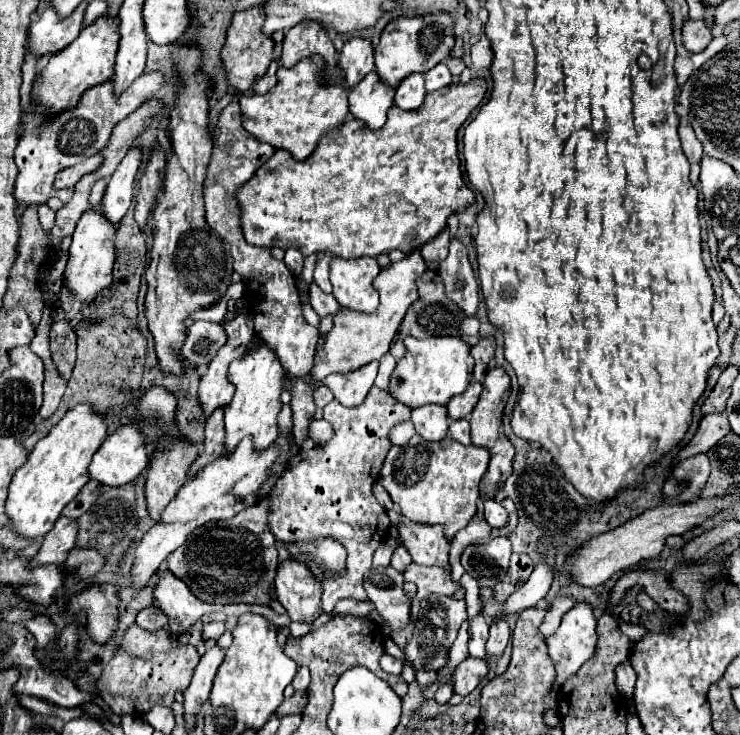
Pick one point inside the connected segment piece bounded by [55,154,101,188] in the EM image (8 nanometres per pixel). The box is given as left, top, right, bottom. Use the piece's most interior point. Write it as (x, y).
(68, 178)

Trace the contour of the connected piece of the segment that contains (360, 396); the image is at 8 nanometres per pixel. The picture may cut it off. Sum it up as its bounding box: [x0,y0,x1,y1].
[323,362,377,406]

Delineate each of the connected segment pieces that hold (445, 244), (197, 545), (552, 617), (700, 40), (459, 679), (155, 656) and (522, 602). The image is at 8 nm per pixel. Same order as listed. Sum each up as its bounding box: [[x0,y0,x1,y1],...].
[[421,228,449,262],[169,500,277,604],[539,596,577,638],[681,20,713,52],[453,658,489,696],[97,624,199,716],[503,564,553,616]]

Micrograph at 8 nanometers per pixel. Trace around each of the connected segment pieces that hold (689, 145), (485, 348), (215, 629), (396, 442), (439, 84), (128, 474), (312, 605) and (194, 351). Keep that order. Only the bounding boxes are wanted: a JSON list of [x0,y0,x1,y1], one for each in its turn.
[[679,116,703,184],[471,338,495,380],[201,622,225,642],[391,422,415,446],[423,64,453,92],[89,426,149,486],[275,558,323,622],[181,322,227,366]]

